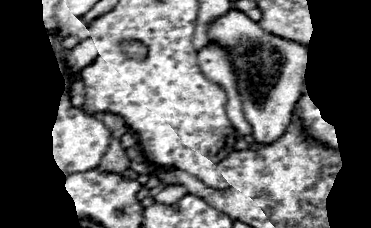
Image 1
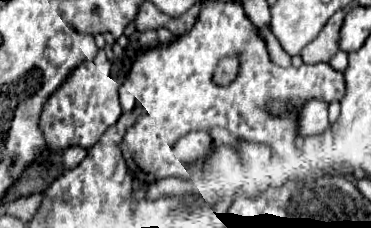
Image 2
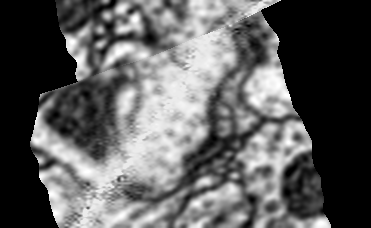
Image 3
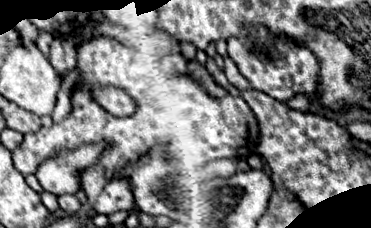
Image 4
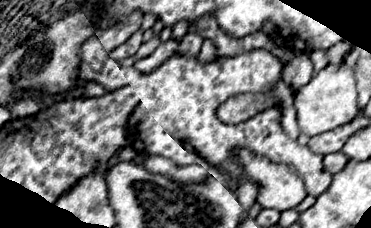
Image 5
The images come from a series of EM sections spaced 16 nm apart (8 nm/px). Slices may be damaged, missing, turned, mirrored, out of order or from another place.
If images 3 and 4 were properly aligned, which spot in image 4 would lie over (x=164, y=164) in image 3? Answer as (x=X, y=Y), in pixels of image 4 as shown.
(x=221, y=113)

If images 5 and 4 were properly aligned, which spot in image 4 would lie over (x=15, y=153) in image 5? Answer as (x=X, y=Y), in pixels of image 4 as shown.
(x=365, y=178)

